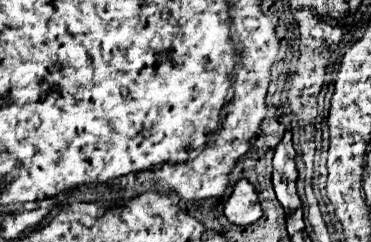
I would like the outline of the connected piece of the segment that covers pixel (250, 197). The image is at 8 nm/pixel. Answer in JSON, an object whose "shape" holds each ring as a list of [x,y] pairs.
{"shape":[[[238,180],[238,184],[232,190],[232,196],[224,204],[224,214],[232,224],[238,226],[254,224],[262,216],[258,194],[254,192],[248,180]]]}

